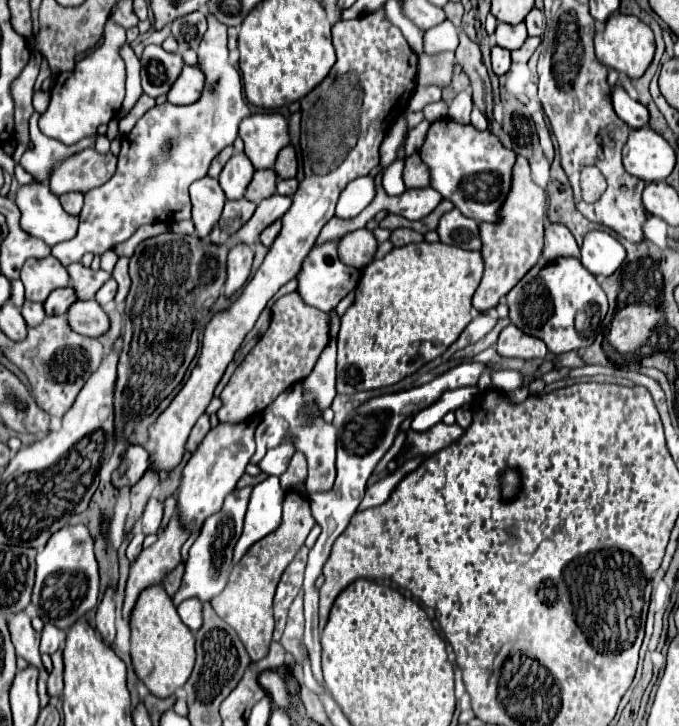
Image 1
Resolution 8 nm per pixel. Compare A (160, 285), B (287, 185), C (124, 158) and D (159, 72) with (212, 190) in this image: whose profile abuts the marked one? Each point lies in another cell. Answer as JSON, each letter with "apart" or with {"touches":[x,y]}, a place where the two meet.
{"A":{"touches":[200,238]},"B":"apart","C":{"touches":[189,193]},"D":"apart"}

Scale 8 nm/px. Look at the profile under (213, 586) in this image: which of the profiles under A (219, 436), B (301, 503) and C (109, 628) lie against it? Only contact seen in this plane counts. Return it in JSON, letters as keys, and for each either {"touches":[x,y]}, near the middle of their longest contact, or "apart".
{"A":{"touches":[218,510]},"B":{"touches":[224,586]},"C":"apart"}

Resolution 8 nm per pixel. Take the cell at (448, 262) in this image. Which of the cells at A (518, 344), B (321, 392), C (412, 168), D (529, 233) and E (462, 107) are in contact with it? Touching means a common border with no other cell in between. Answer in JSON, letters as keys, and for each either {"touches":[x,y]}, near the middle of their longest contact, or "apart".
{"A":"apart","B":{"touches":[335,385]},"C":"apart","D":{"touches":[480,280]},"E":"apart"}

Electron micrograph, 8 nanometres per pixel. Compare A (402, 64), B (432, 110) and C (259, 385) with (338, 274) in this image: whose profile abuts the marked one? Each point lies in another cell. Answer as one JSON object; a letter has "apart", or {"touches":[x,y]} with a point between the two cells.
{"A":{"touches":[303,260]},"B":"apart","C":{"touches":[310,304]}}

